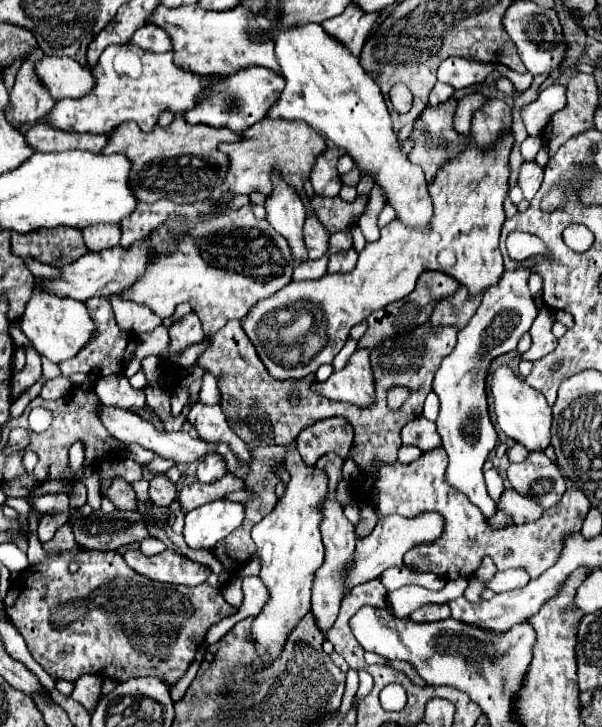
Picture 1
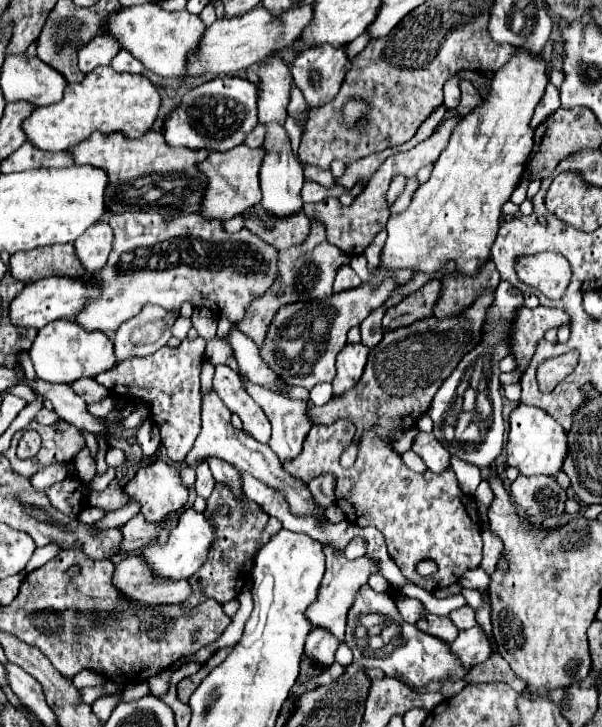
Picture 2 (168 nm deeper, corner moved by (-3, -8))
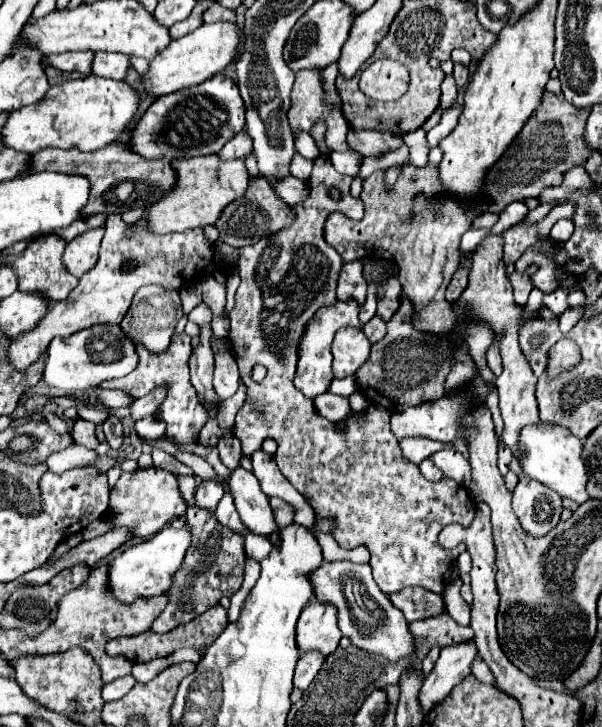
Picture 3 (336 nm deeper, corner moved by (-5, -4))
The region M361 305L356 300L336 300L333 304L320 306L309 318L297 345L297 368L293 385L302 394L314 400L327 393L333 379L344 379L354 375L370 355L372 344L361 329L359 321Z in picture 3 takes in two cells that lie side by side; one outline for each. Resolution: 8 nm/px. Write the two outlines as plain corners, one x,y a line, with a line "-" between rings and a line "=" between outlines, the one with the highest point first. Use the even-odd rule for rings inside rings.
351,298
346,301
336,300
333,304
320,306
304,326
304,332
297,345
297,368
293,385
310,400
314,400
322,393
327,393
328,386
335,379
331,345
336,332
347,327
355,327
356,329
363,327
364,323
359,321
360,307
359,302
=
347,327
338,330
331,345
334,378
339,380
354,375
364,366
371,348
372,344
361,328

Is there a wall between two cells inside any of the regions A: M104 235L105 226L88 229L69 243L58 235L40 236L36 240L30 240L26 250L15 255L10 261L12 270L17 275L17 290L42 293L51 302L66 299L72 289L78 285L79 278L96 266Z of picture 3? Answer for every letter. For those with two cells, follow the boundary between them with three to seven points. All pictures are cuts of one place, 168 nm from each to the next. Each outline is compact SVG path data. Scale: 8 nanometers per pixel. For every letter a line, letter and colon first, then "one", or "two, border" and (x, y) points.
A: two, border (67, 243), (61, 260), (64, 266), (78, 278)

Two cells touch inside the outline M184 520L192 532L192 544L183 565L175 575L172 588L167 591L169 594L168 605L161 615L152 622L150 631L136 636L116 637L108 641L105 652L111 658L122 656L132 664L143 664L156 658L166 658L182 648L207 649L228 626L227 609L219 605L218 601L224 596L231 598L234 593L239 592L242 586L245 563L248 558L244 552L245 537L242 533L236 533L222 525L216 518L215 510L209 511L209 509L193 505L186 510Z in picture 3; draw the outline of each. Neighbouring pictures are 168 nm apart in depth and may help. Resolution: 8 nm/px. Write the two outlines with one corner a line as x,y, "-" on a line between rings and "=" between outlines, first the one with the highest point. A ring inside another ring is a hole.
198,506
188,507
184,520
192,532
191,549
188,549
183,565
175,575
172,588
168,589
169,601
166,608
152,622
151,630
166,633
171,629
189,623
214,605
221,597
232,597
242,586
247,555
244,552
244,535
225,527
216,518
215,510
=
216,604
201,615
191,619
189,623
183,623
166,633
156,633
152,630
136,636
121,636
111,639
106,643
106,655
112,657
122,656
132,664
143,664
156,658
166,658
182,648
194,648
194,650
207,649
216,641
229,624
227,609

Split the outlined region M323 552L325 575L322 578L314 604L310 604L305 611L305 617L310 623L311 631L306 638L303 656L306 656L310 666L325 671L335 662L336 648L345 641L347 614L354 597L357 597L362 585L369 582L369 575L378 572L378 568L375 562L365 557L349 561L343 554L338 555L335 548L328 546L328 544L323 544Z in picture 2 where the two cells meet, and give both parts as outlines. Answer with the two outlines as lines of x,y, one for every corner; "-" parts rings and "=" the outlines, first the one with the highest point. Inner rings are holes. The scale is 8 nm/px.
323,544
323,552
325,556
325,575
322,578
314,604
310,604
305,611
305,617
310,623
311,630
321,628
329,631
340,644
345,641
347,614
354,597
357,597
362,585
369,582
369,575
378,572
378,568
375,562
365,557
349,561
343,554
338,555
335,548
328,546
328,544
=
316,628
306,638
303,656
306,656
310,666
325,671
335,662
334,653
338,645
339,642
329,631

